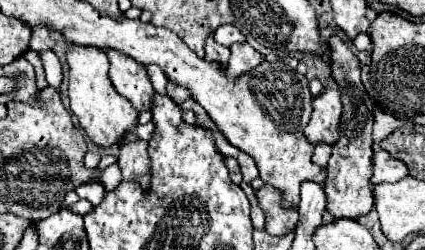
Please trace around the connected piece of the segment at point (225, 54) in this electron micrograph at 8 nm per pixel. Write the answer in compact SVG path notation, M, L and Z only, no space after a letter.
M209 36L207 44L205 44L205 50L207 50L207 52L205 52L205 60L215 62L215 64L221 64L221 66L225 68L227 58L229 58L229 48L217 44L217 42L213 40L213 36Z

